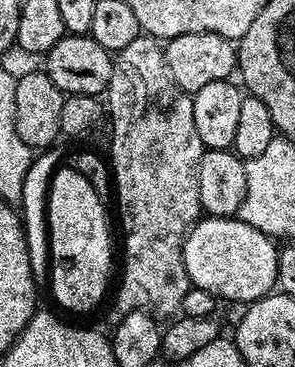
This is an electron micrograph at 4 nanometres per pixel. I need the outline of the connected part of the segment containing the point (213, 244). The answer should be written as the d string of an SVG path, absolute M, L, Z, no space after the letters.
M207 216L186 235L182 245L184 267L195 289L208 291L216 299L259 301L278 285L279 246L265 233L240 219Z

